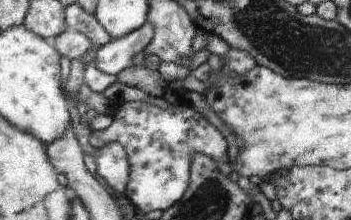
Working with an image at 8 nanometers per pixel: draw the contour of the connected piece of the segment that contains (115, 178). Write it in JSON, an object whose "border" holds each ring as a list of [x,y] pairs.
{"border":[[[110,142],[97,149],[94,160],[100,178],[115,192],[124,193],[129,180],[129,161],[125,149],[118,142]]]}

